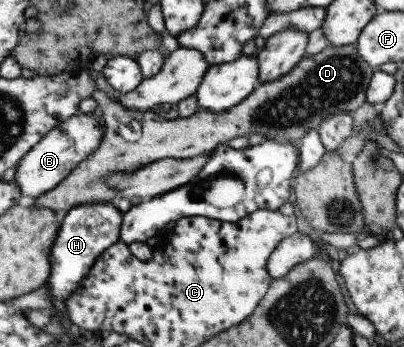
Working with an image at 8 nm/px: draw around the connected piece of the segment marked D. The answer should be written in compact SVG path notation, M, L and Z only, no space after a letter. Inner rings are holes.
M332 44L326 46L322 51L315 54L305 54L305 56L294 66L286 75L281 78L258 84L255 90L230 109L222 113L214 113L204 108L199 108L196 113L190 117L168 119L156 114L155 111L132 111L126 110L118 102L106 96L103 90L96 90L91 97L98 103L98 112L102 116L102 122L105 125L105 132L100 145L88 157L85 157L58 185L55 189L40 195L32 207L38 209L52 209L54 213L58 211L69 211L70 208L84 204L92 203L111 203L118 192L108 186L108 177L112 175L132 175L133 171L139 170L139 167L148 165L159 159L190 159L197 155L211 153L218 143L228 142L236 137L249 137L250 135L265 135L265 137L278 137L282 135L284 139L291 142L299 142L306 133L311 129L319 129L320 124L331 115L342 113L343 111L354 112L364 102L366 102L366 90L368 89L371 77L375 69L361 58L355 44L336 47ZM123 115L138 120L142 126L142 136L138 141L126 141L120 134L120 119Z

